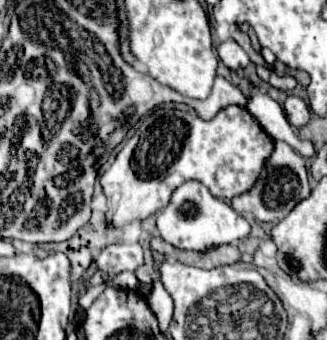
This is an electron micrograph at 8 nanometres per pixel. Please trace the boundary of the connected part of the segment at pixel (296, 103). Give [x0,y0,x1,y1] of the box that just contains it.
[284,95,310,127]

